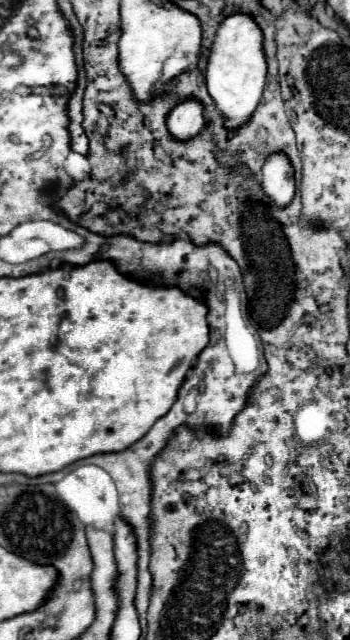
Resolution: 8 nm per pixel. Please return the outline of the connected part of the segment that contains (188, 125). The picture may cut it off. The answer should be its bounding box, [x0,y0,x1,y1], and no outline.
[167,95,205,139]

